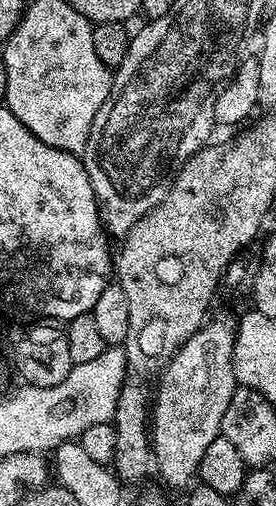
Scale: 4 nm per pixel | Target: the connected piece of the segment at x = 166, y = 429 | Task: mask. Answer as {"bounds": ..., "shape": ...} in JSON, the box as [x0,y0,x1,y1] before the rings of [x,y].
{"bounds":[152,318,237,487],"shape":[[[218,318],[216,321],[213,319],[207,320],[200,330],[192,333],[192,337],[188,337],[188,341],[184,341],[184,345],[174,354],[173,359],[165,364],[164,370],[161,372],[160,378],[156,383],[156,394],[152,399],[152,463],[156,468],[156,475],[163,479],[170,487],[186,487],[191,486],[190,478],[193,480],[198,473],[198,466],[200,461],[204,461],[204,453],[208,449],[208,445],[212,445],[212,441],[216,441],[216,437],[222,434],[222,418],[224,417],[224,409],[228,409],[228,401],[232,401],[232,393],[236,386],[234,377],[234,366],[232,365],[232,349],[236,341],[237,320]]]}

